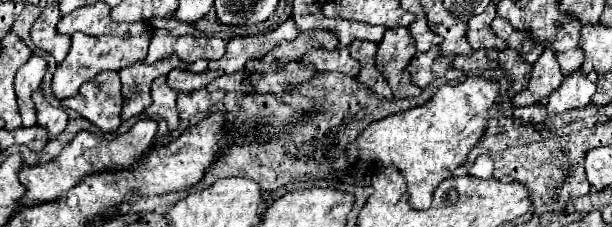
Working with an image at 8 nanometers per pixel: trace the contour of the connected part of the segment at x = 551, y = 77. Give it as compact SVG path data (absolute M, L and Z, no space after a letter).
M544 50L542 56L536 60L536 64L532 66L532 76L530 76L530 84L524 92L520 92L520 96L512 98L512 104L516 108L524 108L524 106L532 106L536 102L546 100L554 90L560 88L564 76L560 72L560 66L554 58L552 50Z

